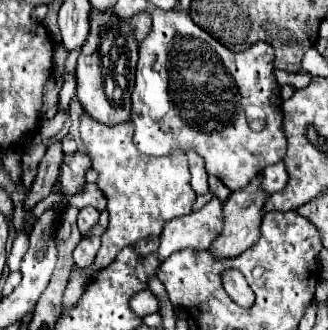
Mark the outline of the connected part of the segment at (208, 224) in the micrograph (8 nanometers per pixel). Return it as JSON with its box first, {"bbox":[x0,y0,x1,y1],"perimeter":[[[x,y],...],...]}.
{"bbox":[156,198,222,260],"perimeter":[[[212,198],[200,210],[172,218],[164,224],[156,256],[158,260],[166,260],[170,254],[186,248],[208,250],[212,240],[218,236],[218,230],[222,230],[222,202]]]}

